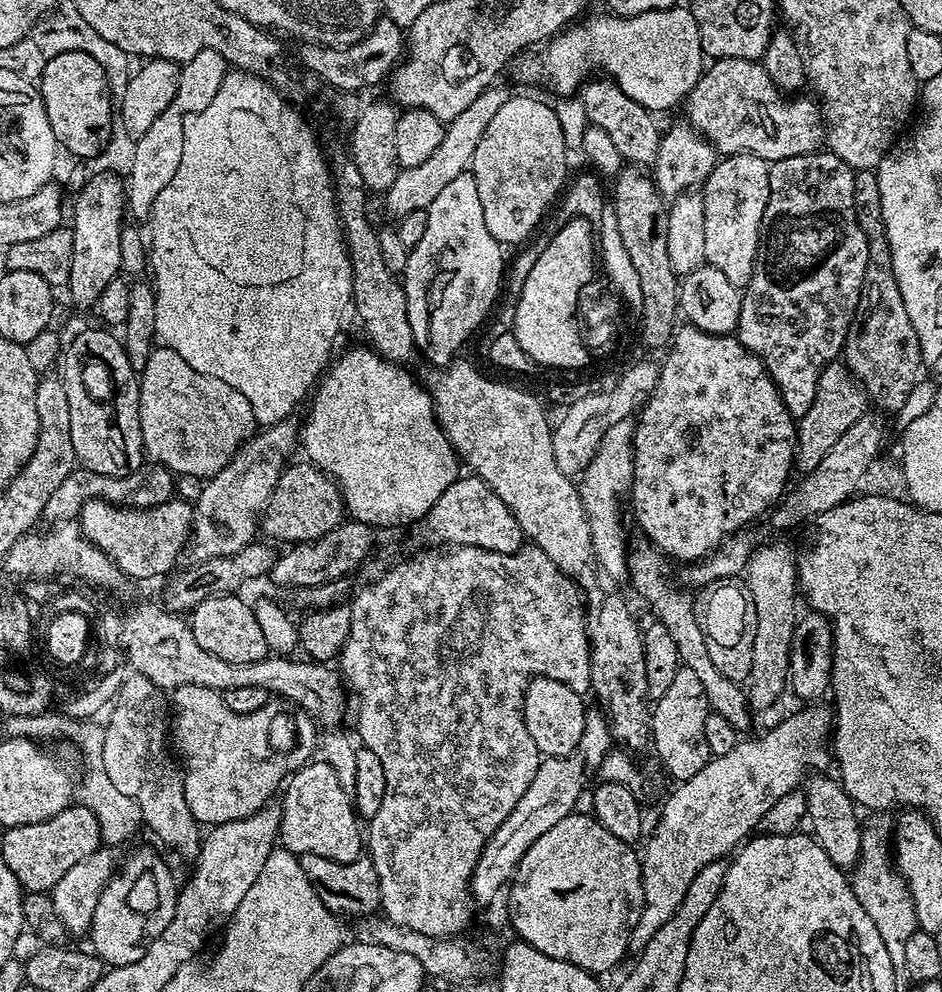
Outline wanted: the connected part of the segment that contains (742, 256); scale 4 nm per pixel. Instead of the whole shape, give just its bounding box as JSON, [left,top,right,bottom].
[702,152,770,290]

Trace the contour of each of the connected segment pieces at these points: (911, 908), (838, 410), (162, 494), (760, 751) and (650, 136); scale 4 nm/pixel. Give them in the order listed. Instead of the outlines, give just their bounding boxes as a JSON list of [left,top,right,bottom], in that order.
[[850,827,918,962],[794,362,869,474],[44,466,173,518],[628,702,834,954],[579,78,662,166]]

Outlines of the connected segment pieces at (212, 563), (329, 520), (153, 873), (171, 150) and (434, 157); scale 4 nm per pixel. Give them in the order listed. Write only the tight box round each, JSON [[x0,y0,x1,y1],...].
[[162,540,277,614],[259,463,346,546],[90,852,178,968],[126,48,230,221],[382,87,510,218]]

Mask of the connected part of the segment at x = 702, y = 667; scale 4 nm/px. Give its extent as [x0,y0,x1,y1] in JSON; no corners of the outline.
[627,547,753,730]

